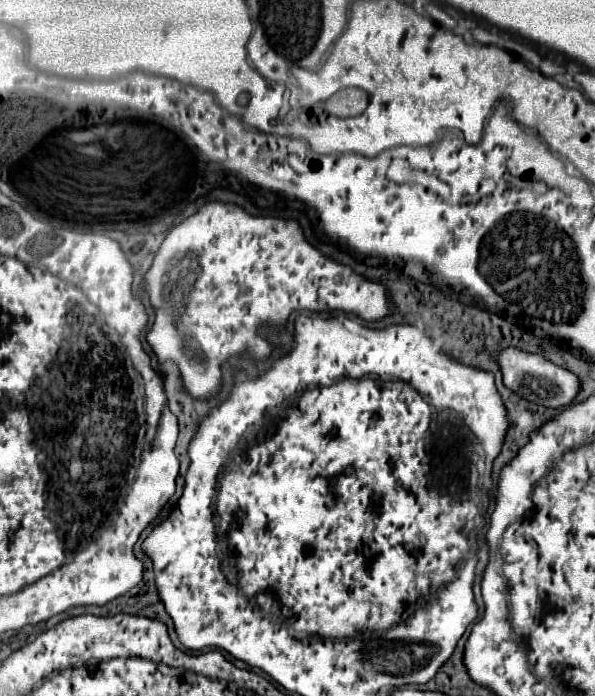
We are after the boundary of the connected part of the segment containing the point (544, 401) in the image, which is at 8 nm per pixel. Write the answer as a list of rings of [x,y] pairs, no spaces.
[[[507,347],[495,355],[495,361],[503,373],[503,385],[507,389],[511,389],[513,393],[517,393],[525,401],[533,401],[533,403],[557,409],[557,407],[571,403],[579,391],[577,375],[573,375],[571,371],[567,371],[563,367],[553,365],[543,355],[527,353],[527,351],[521,351],[517,347]]]

